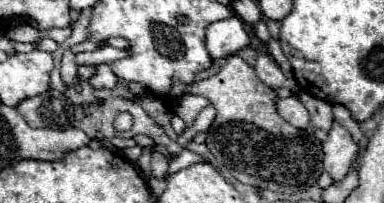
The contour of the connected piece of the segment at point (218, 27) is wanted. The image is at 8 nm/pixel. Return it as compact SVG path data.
M236 16L218 20L206 26L206 50L212 60L226 58L248 44L250 44L250 38L242 28L242 20Z

